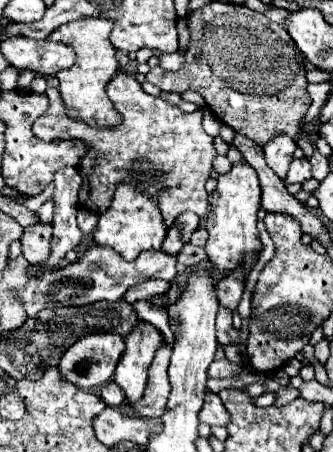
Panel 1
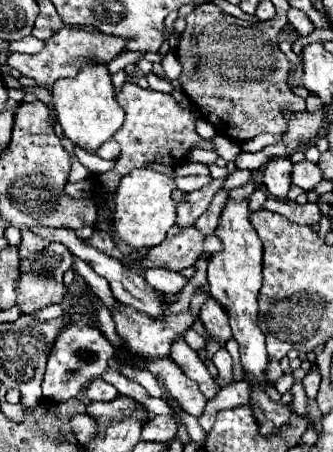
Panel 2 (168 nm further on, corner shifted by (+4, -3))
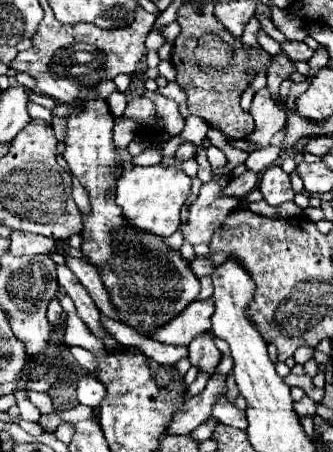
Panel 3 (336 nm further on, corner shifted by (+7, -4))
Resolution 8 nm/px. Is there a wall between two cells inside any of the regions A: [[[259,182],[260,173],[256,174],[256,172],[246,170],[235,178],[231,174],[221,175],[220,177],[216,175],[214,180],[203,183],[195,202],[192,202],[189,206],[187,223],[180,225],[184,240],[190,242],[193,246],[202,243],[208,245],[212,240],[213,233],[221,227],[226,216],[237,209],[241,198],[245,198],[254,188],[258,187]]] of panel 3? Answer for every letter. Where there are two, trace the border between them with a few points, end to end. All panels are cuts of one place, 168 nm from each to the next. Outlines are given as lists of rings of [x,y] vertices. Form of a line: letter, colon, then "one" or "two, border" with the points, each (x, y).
A: two, border (232, 177), (226, 183), (223, 190), (227, 194), (236, 195), (240, 198)

